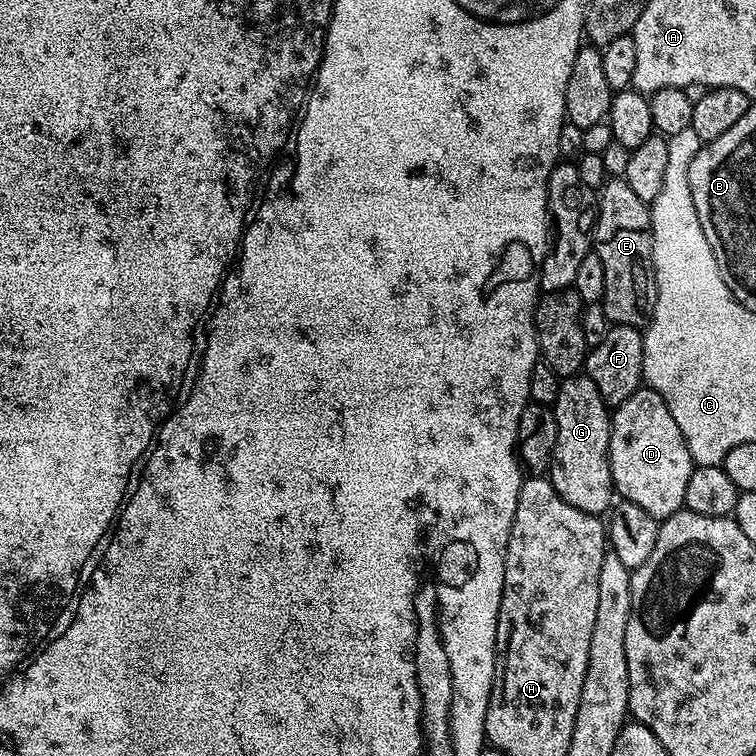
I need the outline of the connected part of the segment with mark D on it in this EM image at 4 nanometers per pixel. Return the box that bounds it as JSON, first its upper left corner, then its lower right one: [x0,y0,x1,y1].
[608,386,694,522]

